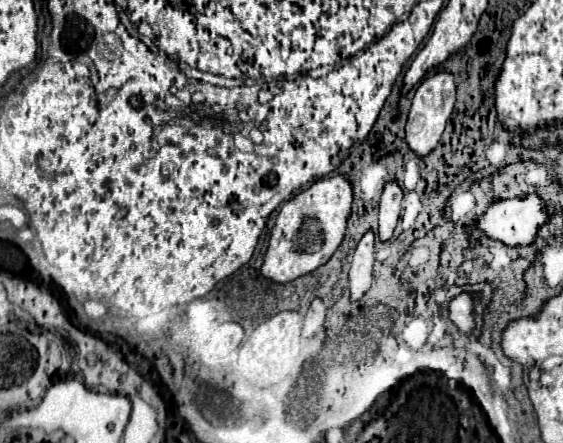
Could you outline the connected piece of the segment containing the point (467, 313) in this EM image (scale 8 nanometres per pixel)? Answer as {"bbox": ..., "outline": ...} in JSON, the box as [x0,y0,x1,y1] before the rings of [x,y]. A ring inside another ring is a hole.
{"bbox":[450,294,474,332],"outline":[[[460,294],[450,304],[450,318],[460,332],[470,332],[474,328],[474,300],[472,294]]]}

